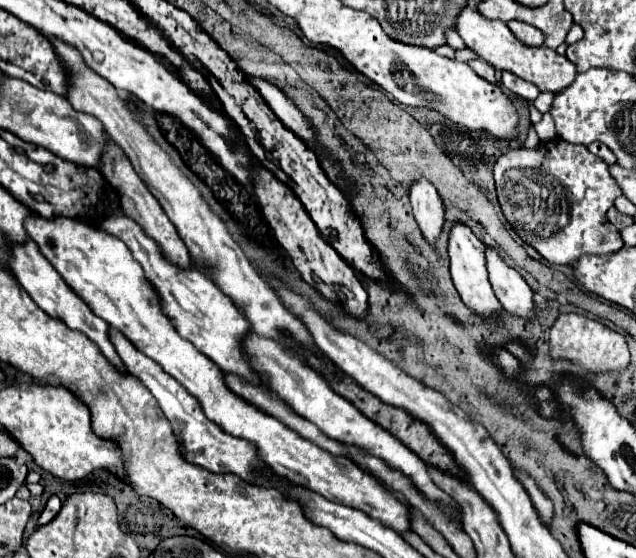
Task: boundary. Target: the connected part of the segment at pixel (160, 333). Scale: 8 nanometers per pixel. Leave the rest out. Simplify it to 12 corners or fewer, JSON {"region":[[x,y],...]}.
{"region":[[24,221],[68,287],[286,479],[396,533],[408,509],[350,459],[224,385],[164,321],[120,239]]}

